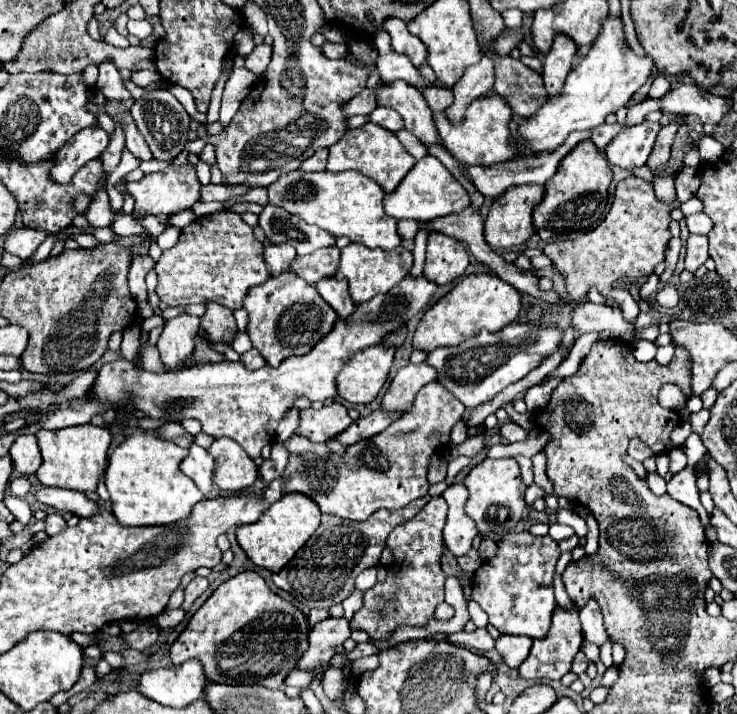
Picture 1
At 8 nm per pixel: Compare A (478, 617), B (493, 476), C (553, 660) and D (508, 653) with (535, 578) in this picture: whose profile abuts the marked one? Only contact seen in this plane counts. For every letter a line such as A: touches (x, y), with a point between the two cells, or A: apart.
A: touches (482, 609)
B: touches (506, 534)
C: touches (550, 625)
D: touches (518, 634)

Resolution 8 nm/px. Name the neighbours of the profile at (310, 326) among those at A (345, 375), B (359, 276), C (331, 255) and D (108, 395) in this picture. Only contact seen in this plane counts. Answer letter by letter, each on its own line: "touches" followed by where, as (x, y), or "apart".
A: apart
B: apart
C: touches (301, 277)
D: touches (307, 352)

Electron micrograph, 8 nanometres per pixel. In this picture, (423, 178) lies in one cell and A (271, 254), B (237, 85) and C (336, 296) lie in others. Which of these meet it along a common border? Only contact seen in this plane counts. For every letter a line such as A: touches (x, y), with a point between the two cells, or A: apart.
A: apart
B: apart
C: apart

